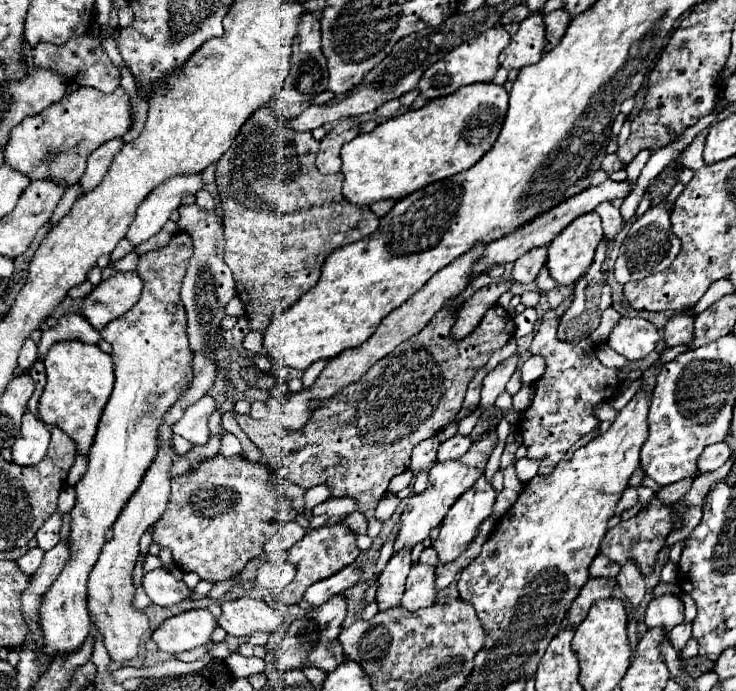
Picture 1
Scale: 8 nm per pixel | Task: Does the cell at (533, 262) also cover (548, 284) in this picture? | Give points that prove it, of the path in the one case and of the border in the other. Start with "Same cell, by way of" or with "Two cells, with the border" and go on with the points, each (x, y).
Two cells, with the border (536, 283), (539, 272), (543, 269), (543, 266), (546, 265)

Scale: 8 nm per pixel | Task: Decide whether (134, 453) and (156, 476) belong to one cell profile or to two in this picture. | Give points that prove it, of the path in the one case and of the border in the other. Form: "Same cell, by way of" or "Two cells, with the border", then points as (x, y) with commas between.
Two cells, with the border (127, 503), (131, 496), (134, 496), (135, 492), (138, 491), (147, 470), (156, 458), (159, 449), (159, 430), (162, 425)

